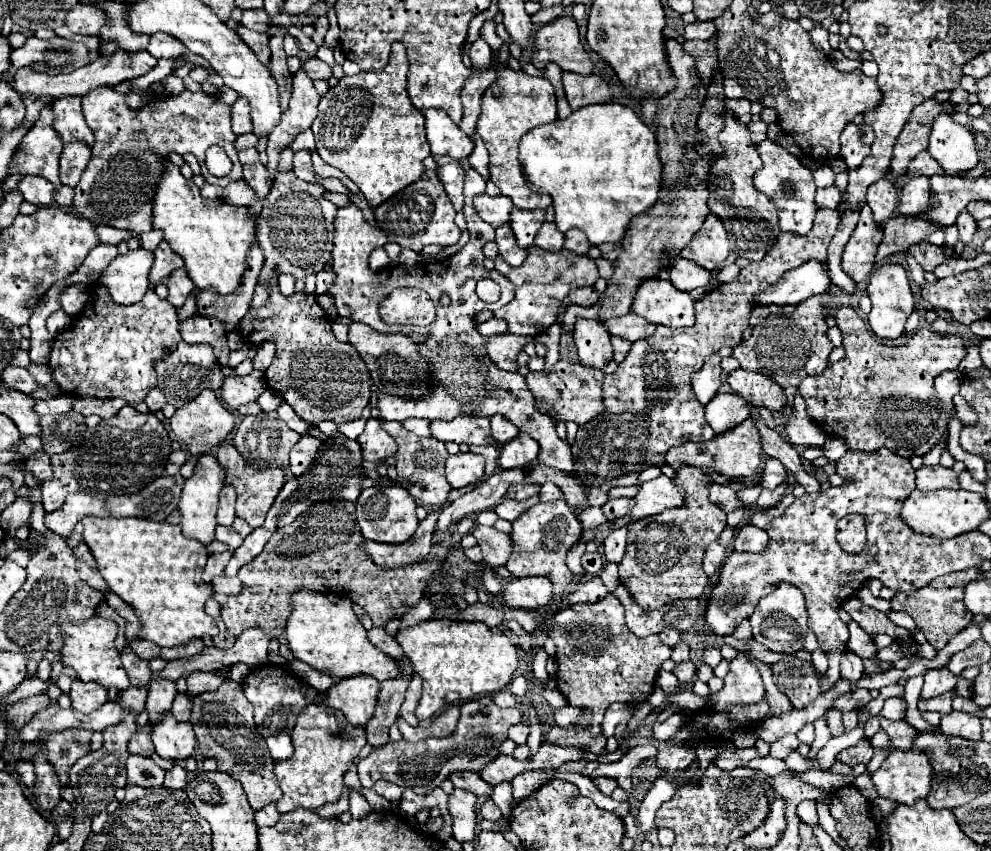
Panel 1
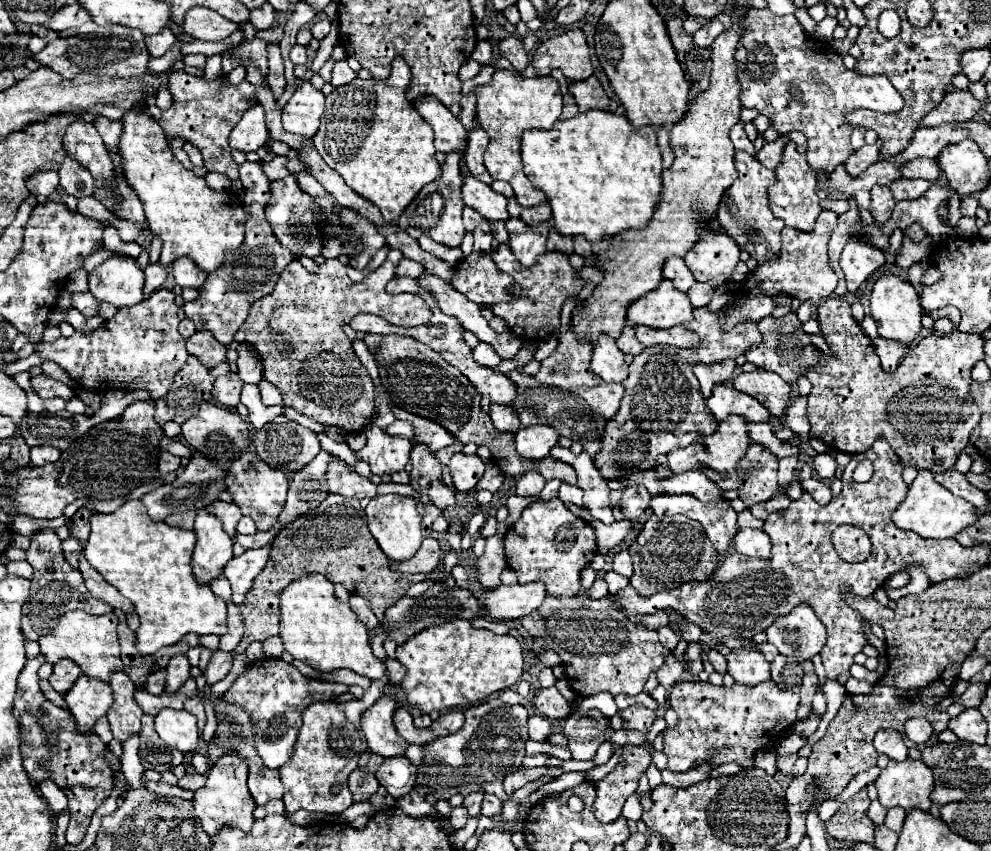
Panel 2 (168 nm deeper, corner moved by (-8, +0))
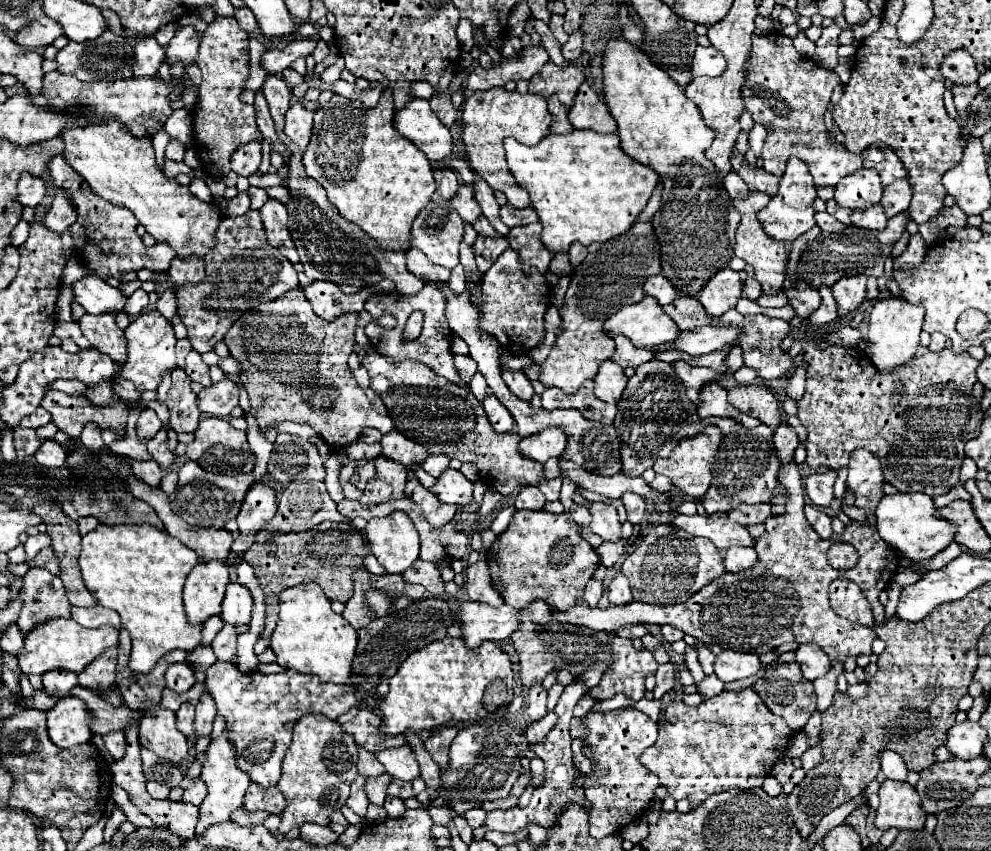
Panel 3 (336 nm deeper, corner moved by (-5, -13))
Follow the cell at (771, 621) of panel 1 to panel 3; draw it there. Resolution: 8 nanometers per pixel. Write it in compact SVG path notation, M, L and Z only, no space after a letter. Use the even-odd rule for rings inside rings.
M801 644L795 654L797 654L797 662L801 664L803 676L805 676L809 682L813 682L813 680L817 680L817 678L823 678L823 676L831 670L829 656L827 656L819 646Z

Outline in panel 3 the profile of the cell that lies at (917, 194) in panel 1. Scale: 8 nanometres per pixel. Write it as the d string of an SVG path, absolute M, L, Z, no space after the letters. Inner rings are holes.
M893 182L889 186L883 188L883 198L881 198L881 206L887 214L887 218L897 216L901 212L907 212L909 202L911 202L913 190L909 186L909 182Z

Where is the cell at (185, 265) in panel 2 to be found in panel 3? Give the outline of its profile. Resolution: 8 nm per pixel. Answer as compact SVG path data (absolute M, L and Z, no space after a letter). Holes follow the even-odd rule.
M175 258L169 268L169 278L175 286L183 286L185 282L201 282L205 278L203 270L203 260L201 258Z

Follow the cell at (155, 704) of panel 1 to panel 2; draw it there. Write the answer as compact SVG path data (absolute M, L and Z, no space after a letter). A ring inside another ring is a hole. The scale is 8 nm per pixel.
M174 655L166 667L166 695L174 695L184 681L190 677L190 663L186 661L186 655Z

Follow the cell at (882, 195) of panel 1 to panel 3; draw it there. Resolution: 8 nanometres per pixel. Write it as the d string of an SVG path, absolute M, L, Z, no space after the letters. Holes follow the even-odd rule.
M879 204L869 206L869 210L855 210L851 214L851 224L867 230L883 230L887 226L887 216Z

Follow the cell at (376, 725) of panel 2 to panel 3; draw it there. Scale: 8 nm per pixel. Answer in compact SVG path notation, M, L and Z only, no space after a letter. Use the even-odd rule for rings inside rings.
M411 746L389 748L375 756L385 766L387 774L391 774L399 780L405 780L405 782L413 782L415 778L419 778L419 764L417 764L417 758L415 758Z

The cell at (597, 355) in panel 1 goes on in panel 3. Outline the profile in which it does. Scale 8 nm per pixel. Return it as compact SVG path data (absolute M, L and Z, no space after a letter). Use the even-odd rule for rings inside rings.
M613 360L601 362L599 372L595 376L595 396L599 400L615 404L621 398L625 386L627 386L627 376L623 374L623 368Z

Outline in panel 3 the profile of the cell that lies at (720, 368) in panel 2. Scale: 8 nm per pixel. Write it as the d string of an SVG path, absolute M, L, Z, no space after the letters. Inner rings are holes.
M675 362L673 364L675 368L675 374L679 376L679 380L683 382L685 386L685 392L687 392L687 398L695 404L699 404L699 392L701 388L715 380L717 378L717 372L715 370L709 370L709 368L697 368L697 366L689 366L687 362Z

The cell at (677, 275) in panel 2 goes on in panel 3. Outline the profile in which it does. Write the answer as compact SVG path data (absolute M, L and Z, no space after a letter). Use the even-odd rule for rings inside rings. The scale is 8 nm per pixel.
M655 274L655 276L651 276L651 278L647 278L647 282L645 282L645 294L647 296L653 296L661 306L665 306L665 304L669 304L671 300L675 300L679 294L679 290L663 276L663 274Z

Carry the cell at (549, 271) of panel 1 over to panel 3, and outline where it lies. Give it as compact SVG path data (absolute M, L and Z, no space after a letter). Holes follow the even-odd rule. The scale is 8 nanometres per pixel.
M507 248L483 274L481 292L485 294L485 302L481 306L481 328L487 334L493 334L497 342L501 342L503 350L529 352L541 344L545 336L543 314L551 302L551 292L543 274L537 270L531 270L529 274L521 272L517 266L517 252L513 252L513 248Z

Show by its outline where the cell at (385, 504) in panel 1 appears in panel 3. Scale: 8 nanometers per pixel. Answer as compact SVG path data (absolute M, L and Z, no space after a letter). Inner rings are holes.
M405 512L371 518L365 532L375 558L389 574L403 574L419 558L419 534Z

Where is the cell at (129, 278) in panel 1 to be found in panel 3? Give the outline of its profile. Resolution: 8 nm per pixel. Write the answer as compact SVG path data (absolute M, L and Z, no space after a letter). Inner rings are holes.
M83 276L77 280L77 284L73 284L73 300L81 304L89 314L103 314L121 312L127 298L101 278Z

